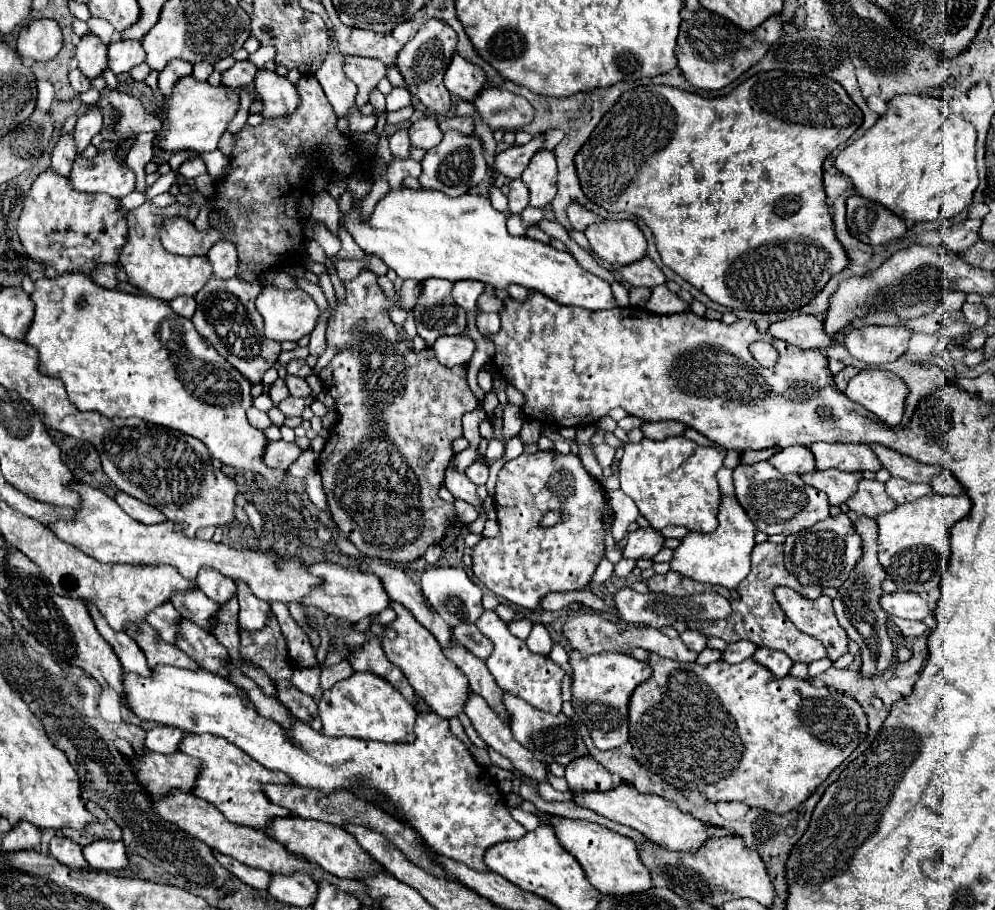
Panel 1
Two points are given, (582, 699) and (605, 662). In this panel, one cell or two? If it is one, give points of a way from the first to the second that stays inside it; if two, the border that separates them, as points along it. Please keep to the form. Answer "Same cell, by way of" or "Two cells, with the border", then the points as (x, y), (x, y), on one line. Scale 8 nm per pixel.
Same cell, by way of (583, 696)

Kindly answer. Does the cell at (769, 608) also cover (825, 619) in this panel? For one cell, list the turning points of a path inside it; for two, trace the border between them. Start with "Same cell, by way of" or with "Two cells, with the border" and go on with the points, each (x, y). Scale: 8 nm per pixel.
Two cells, with the border (775, 590), (776, 599), (779, 601), (780, 607), (787, 615), (787, 618), (800, 631), (815, 637)

